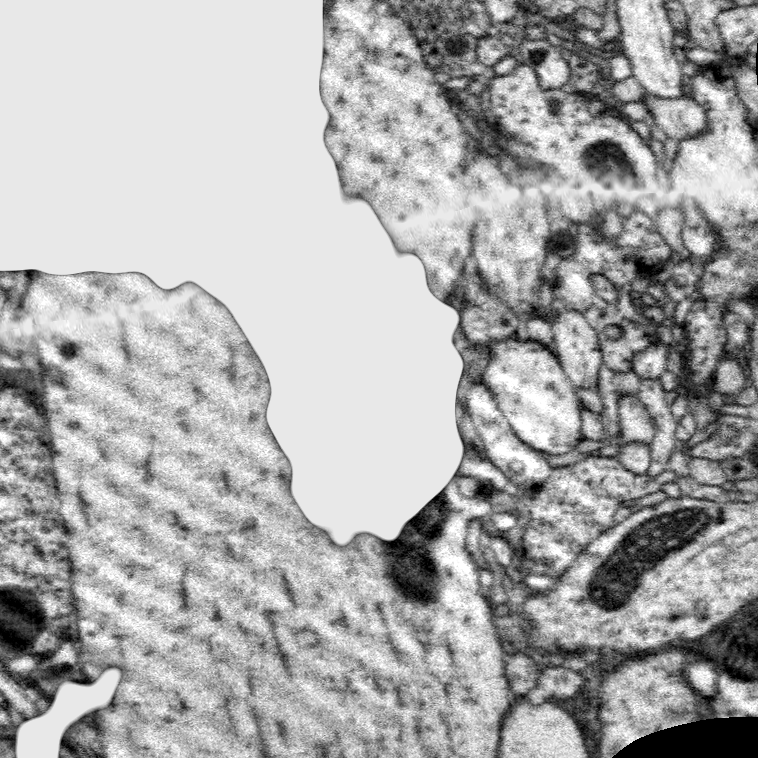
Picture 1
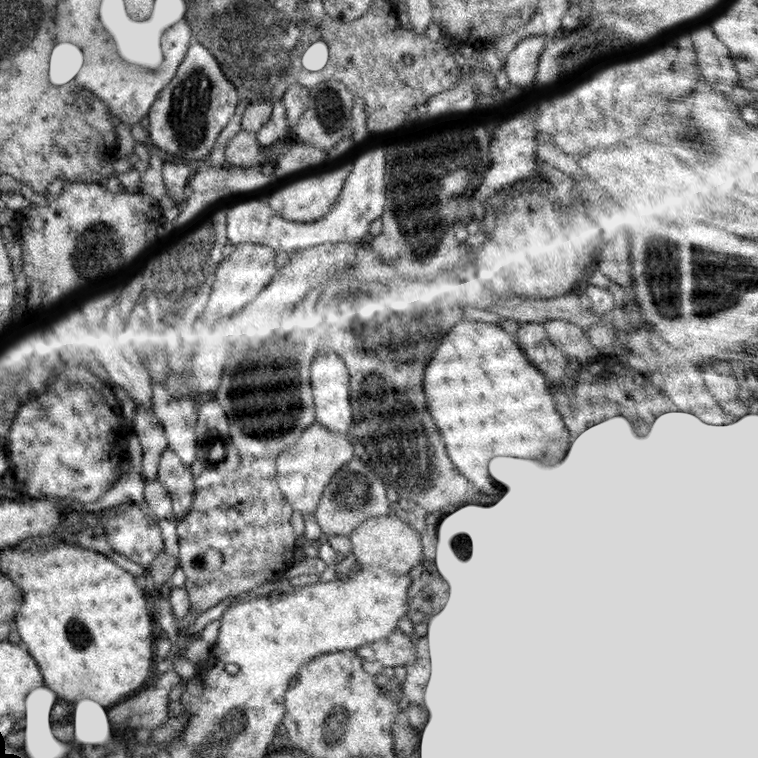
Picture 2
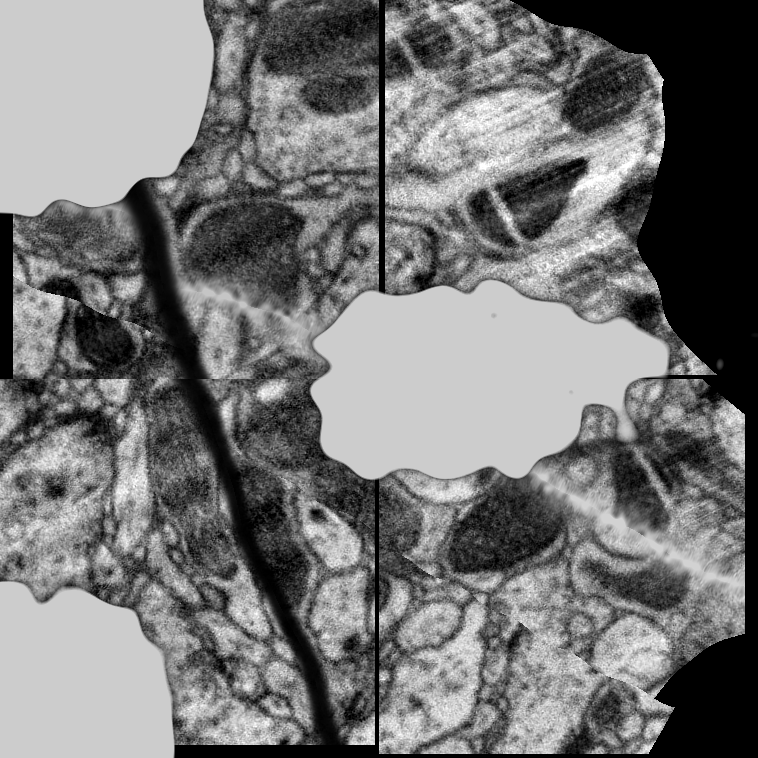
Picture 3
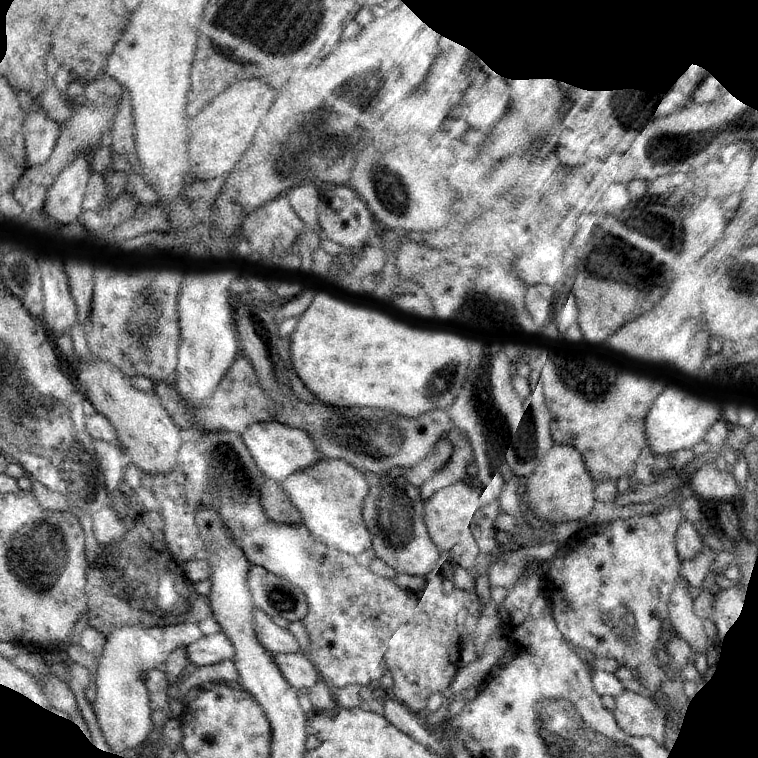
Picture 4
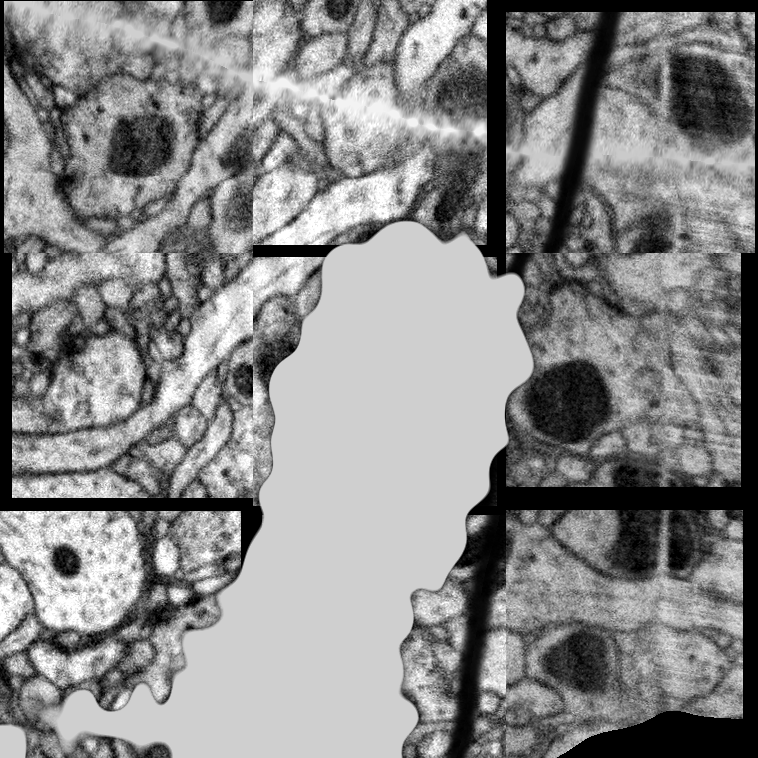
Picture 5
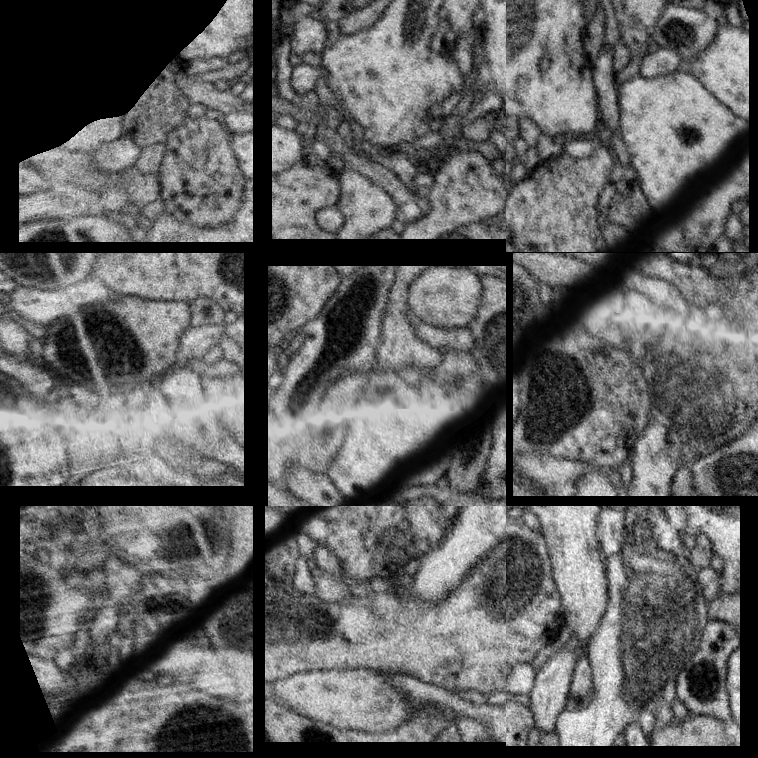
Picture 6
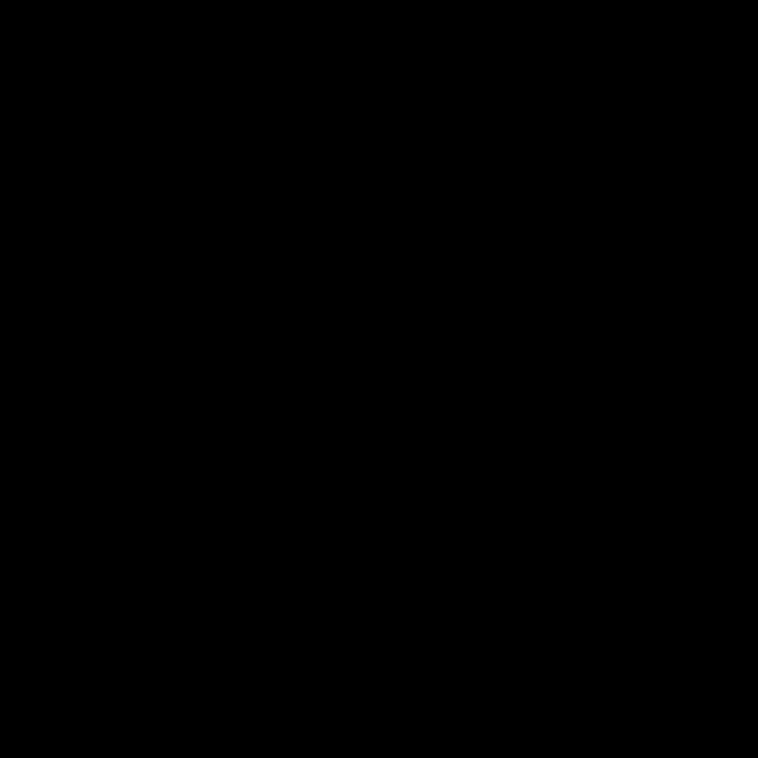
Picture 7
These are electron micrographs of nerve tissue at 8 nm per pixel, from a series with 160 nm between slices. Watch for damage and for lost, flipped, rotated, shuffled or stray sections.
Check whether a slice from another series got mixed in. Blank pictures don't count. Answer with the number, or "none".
1

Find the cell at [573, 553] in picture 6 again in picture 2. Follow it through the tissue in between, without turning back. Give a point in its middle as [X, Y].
[252, 267]

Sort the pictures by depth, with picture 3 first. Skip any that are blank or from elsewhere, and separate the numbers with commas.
3, 2, 5, 4, 6

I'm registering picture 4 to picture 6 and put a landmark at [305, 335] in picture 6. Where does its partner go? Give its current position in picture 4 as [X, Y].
[513, 392]

